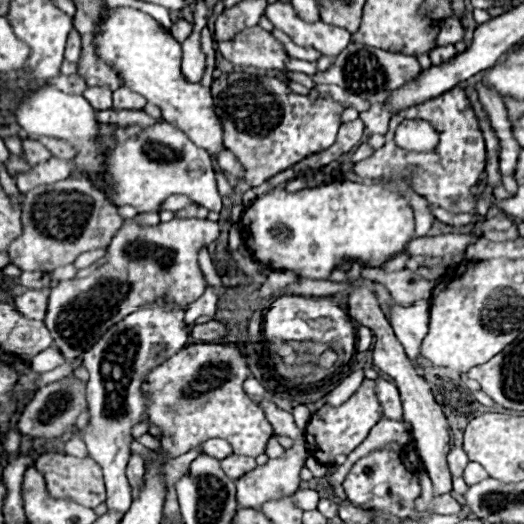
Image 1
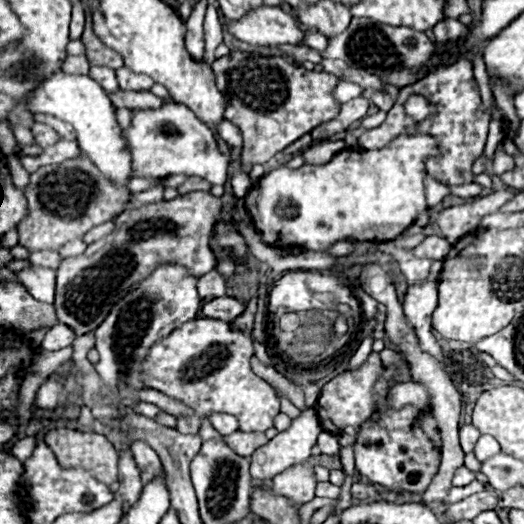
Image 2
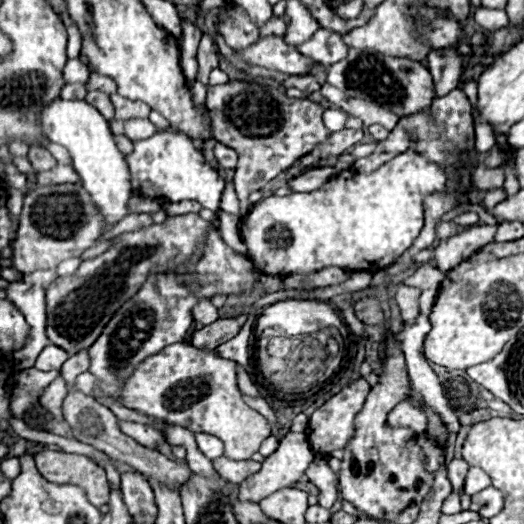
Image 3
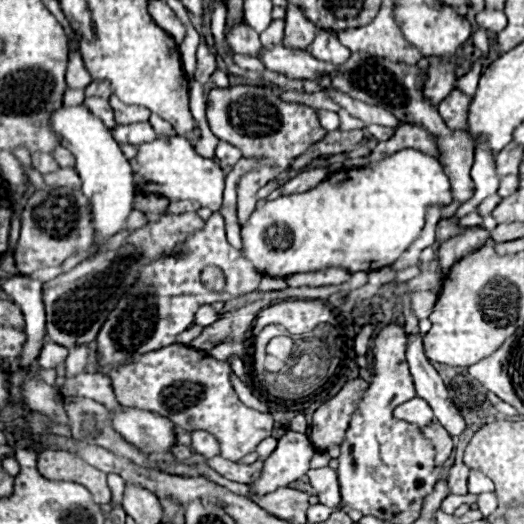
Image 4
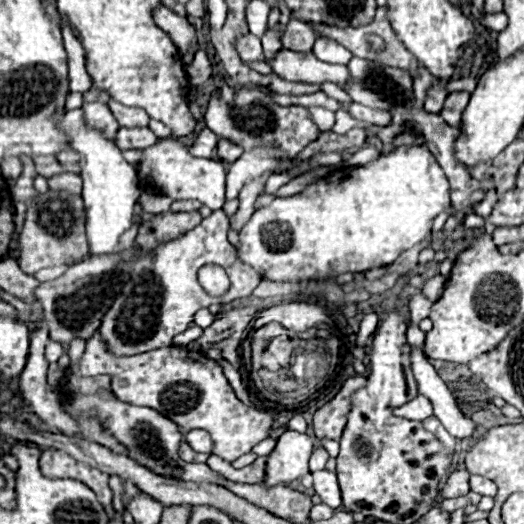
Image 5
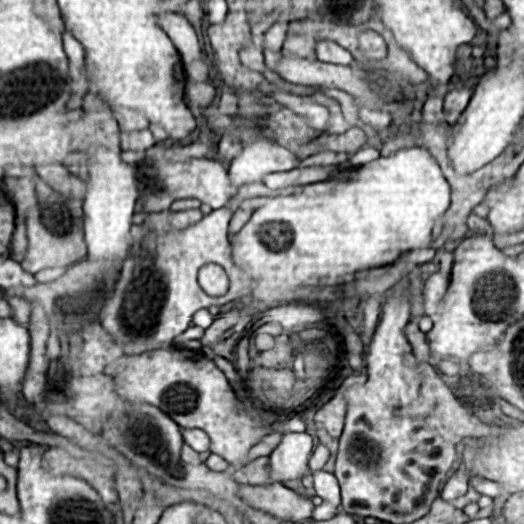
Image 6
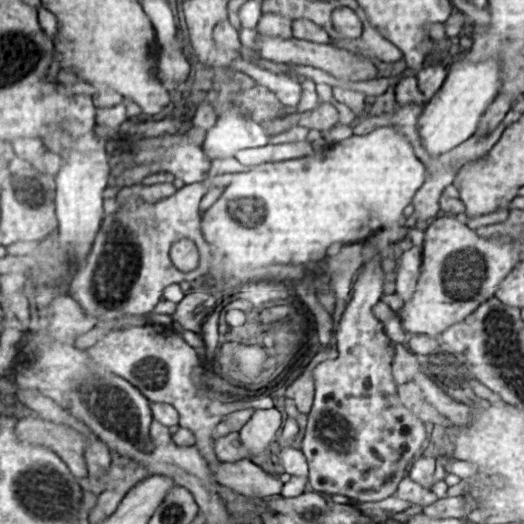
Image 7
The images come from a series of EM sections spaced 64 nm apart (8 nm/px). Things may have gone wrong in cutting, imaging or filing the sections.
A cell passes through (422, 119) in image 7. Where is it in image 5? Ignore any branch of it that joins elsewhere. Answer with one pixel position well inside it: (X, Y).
(493, 120)

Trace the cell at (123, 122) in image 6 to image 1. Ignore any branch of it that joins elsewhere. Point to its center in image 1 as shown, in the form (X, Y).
(124, 100)

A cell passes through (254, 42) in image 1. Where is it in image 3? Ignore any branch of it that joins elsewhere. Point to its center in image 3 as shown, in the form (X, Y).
(273, 53)

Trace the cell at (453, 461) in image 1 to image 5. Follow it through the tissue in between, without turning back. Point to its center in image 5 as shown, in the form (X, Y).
(457, 486)

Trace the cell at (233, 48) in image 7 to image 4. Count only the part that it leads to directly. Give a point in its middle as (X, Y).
(243, 38)

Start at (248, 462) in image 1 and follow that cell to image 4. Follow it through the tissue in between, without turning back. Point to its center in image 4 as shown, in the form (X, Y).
(237, 473)

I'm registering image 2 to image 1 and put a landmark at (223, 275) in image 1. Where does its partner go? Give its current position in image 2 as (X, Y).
(231, 250)

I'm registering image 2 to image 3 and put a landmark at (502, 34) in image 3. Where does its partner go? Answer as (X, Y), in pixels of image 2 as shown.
(506, 5)

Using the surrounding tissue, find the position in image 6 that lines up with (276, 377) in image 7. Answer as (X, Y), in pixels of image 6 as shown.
(306, 400)

